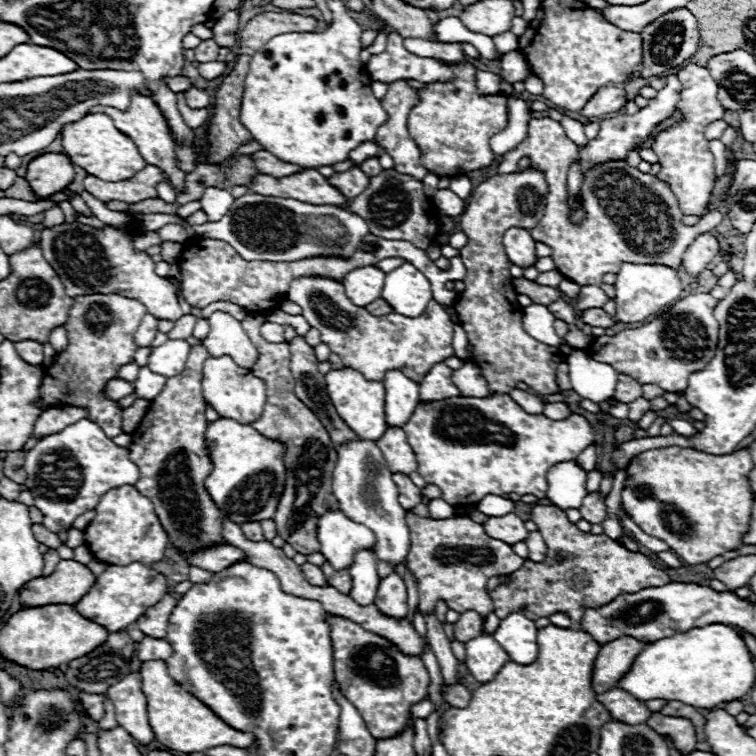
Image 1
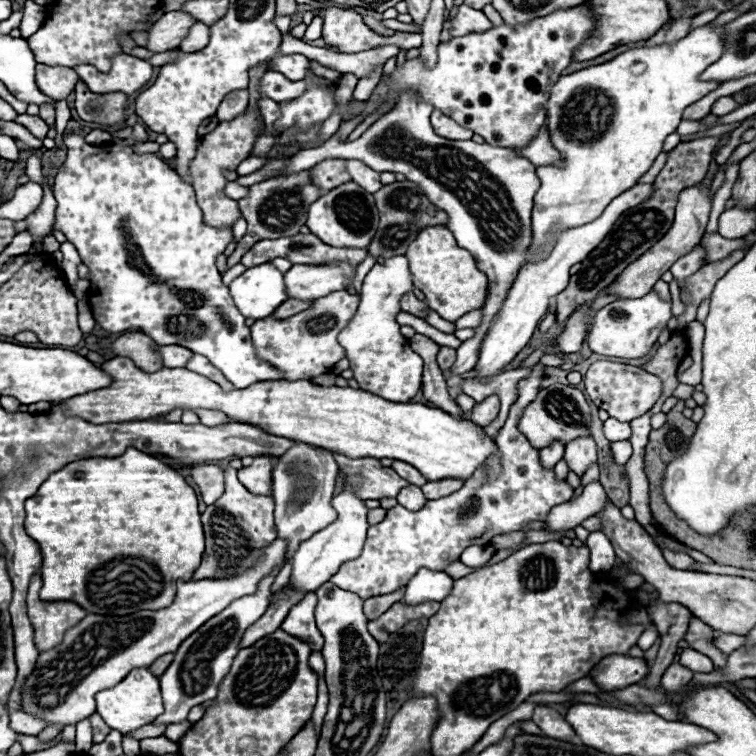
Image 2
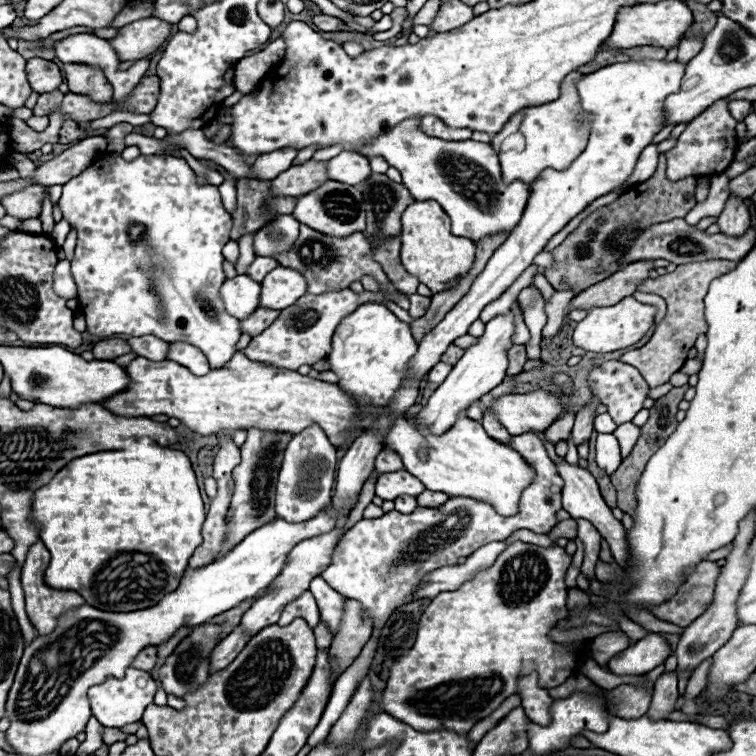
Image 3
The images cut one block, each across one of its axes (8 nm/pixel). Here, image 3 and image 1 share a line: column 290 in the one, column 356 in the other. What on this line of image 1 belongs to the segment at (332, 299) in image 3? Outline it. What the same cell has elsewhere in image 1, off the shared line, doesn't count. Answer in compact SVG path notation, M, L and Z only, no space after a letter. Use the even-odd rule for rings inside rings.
M298 278L292 282L286 298L300 304L302 316L312 328L320 330L322 342L328 344L346 366L356 368L368 376L368 380L382 382L390 368L400 368L406 376L412 376L412 380L420 384L432 364L454 356L454 322L450 320L444 306L436 300L432 300L424 314L418 318L400 316L396 312L386 316L372 316L366 312L366 308L356 308L356 304L348 300L340 282L328 278Z

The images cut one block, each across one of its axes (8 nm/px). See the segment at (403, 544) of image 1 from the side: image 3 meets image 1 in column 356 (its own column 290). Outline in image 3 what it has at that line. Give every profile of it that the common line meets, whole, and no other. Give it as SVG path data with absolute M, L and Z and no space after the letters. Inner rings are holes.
M316 426L306 428L302 434L296 434L286 448L276 484L278 518L290 522L304 522L320 514L332 502L334 474L336 474L336 448L328 442L326 434Z

